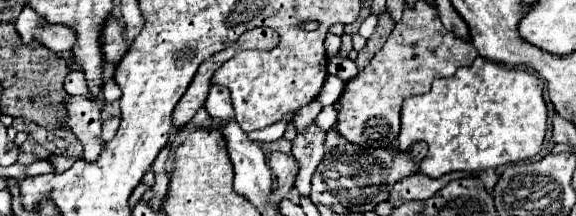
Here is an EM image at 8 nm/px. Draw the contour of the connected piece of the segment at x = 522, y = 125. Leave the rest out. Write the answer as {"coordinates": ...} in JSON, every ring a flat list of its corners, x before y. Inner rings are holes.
{"coordinates":[[477,57,473,65,457,69,455,75,435,79,429,93,405,99,397,149,407,153,413,143,425,141,429,153,419,163,419,173,429,177,451,171,477,173,535,157,541,151,545,129,543,81,523,69,499,67]]}

